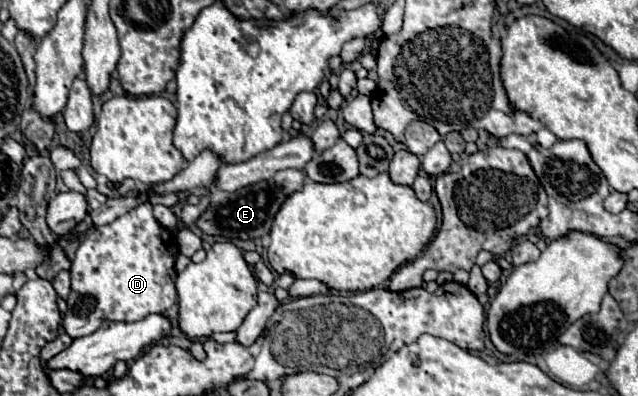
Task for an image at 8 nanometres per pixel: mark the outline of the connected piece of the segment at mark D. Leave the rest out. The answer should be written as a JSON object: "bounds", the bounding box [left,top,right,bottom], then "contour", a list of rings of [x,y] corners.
{"bounds":[63,203,179,337],"contour":[[[151,203],[139,205],[129,213],[121,215],[109,225],[95,227],[81,241],[75,259],[71,263],[71,295],[67,299],[67,313],[63,317],[63,329],[73,337],[91,335],[101,327],[103,321],[141,321],[151,313],[165,313],[177,301],[175,291],[175,257],[179,253],[175,235],[165,229],[151,211]]]}

